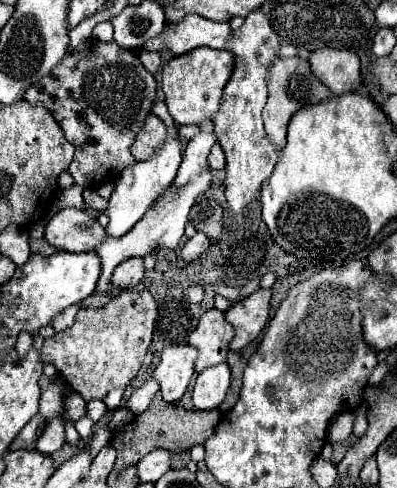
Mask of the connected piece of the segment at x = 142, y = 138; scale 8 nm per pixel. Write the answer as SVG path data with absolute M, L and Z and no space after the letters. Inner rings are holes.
M148 115L146 123L142 125L140 133L136 135L136 141L132 145L132 155L136 161L146 161L162 143L166 137L166 127L156 115Z

